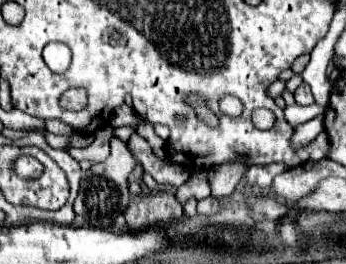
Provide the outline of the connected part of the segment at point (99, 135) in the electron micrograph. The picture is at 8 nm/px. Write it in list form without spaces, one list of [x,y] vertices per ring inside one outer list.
[[[108,125],[103,129],[99,129],[95,133],[95,139],[89,147],[85,148],[69,148],[69,155],[73,159],[77,159],[78,162],[83,159],[89,159],[93,163],[99,163],[107,157],[107,153],[110,153],[110,138],[113,136],[113,127]]]

